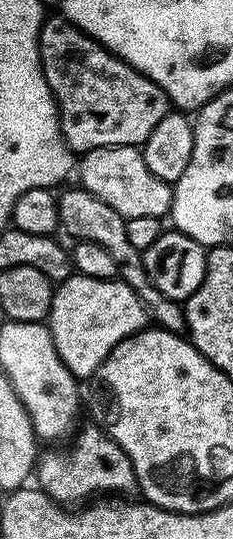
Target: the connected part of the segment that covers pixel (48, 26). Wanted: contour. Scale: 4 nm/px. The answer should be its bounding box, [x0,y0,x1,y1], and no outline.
[38,17,172,153]

